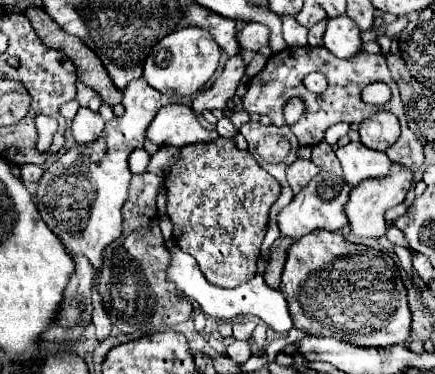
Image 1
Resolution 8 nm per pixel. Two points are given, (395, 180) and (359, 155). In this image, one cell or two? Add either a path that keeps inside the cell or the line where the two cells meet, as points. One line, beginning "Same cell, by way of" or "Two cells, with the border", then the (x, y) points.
Two cells, with the border (352, 187), (355, 187), (357, 184), (360, 184), (363, 180), (366, 180), (367, 178), (380, 178), (381, 176), (386, 176), (389, 173), (392, 161)

